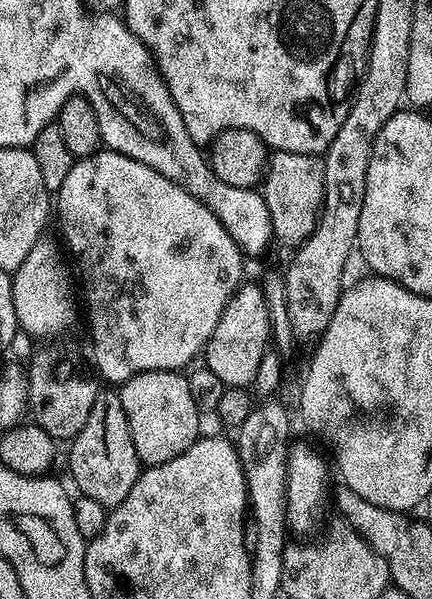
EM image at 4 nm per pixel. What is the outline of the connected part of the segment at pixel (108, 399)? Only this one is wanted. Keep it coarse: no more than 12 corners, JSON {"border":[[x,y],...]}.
{"border":[[99,391],[71,439],[79,493],[122,504],[142,463],[119,393]]}

